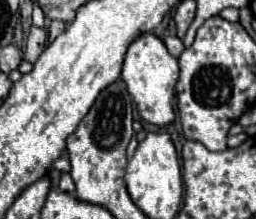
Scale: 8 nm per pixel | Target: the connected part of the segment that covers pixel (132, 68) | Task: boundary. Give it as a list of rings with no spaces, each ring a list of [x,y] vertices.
[[[142,33],[126,51],[124,67],[122,67],[122,79],[126,81],[128,93],[132,95],[138,113],[144,121],[164,127],[174,119],[172,109],[172,97],[174,87],[178,83],[178,61],[168,53],[164,41],[156,37],[154,33]]]

